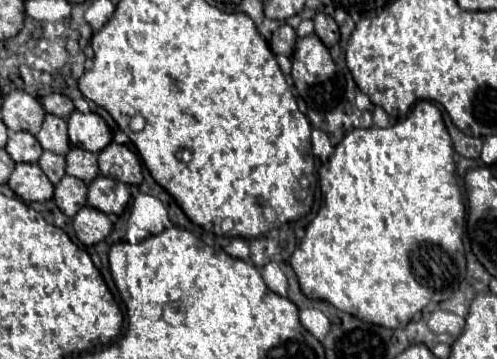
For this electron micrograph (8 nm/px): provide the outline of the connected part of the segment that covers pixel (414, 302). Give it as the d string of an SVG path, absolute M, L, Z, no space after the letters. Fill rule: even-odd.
M431 101L415 103L407 119L393 127L351 129L319 169L323 205L306 227L305 237L291 255L291 267L309 299L323 299L361 321L387 329L405 327L427 303L445 301L465 279L463 227L465 205L455 181L453 143L441 111Z

